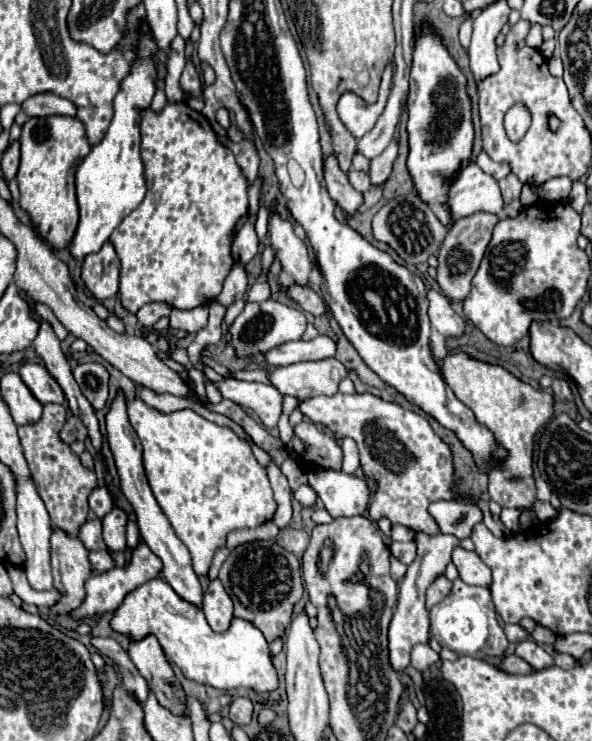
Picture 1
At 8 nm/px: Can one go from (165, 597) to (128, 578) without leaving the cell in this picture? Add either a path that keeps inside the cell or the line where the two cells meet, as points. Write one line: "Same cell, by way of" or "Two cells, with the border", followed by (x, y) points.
Two cells, with the border (113, 614), (122, 604), (128, 593), (134, 591), (136, 587), (143, 585), (146, 581), (158, 577)

